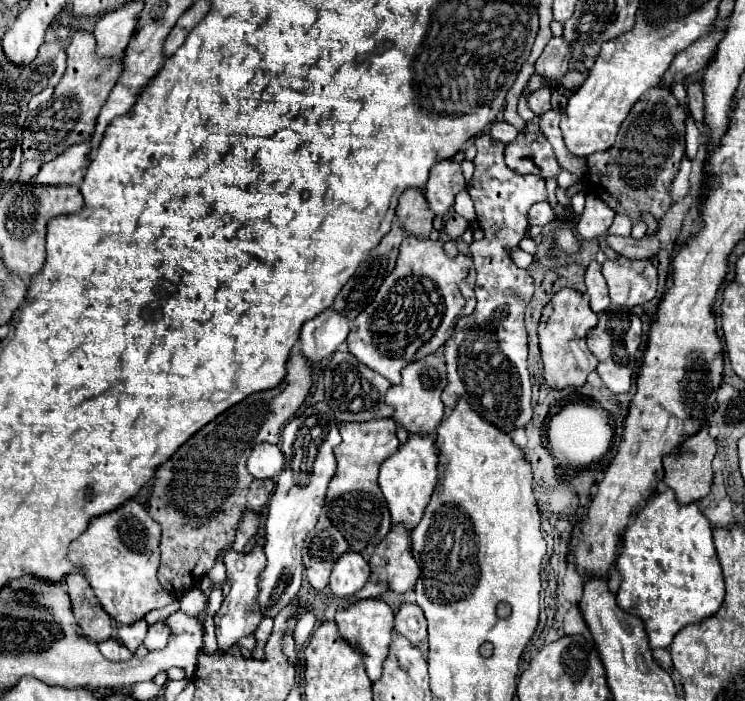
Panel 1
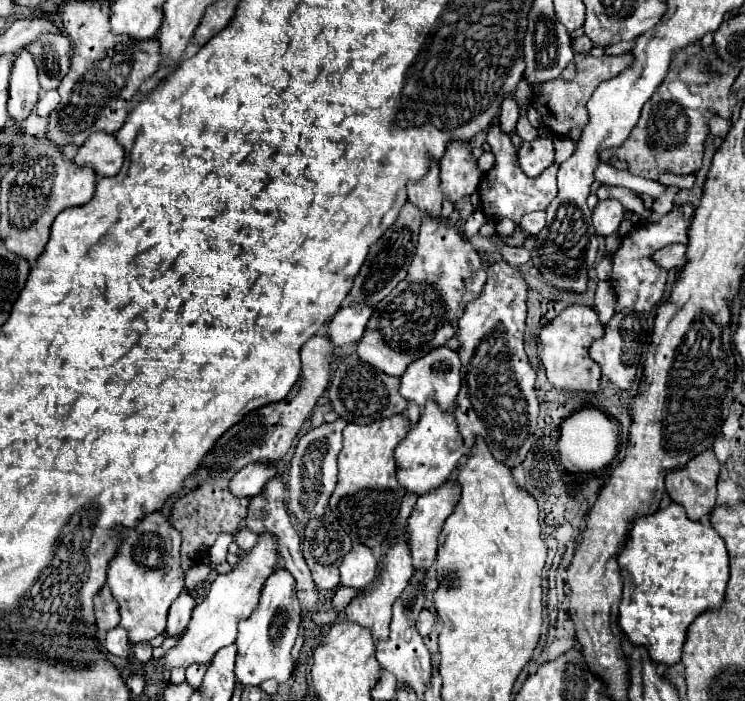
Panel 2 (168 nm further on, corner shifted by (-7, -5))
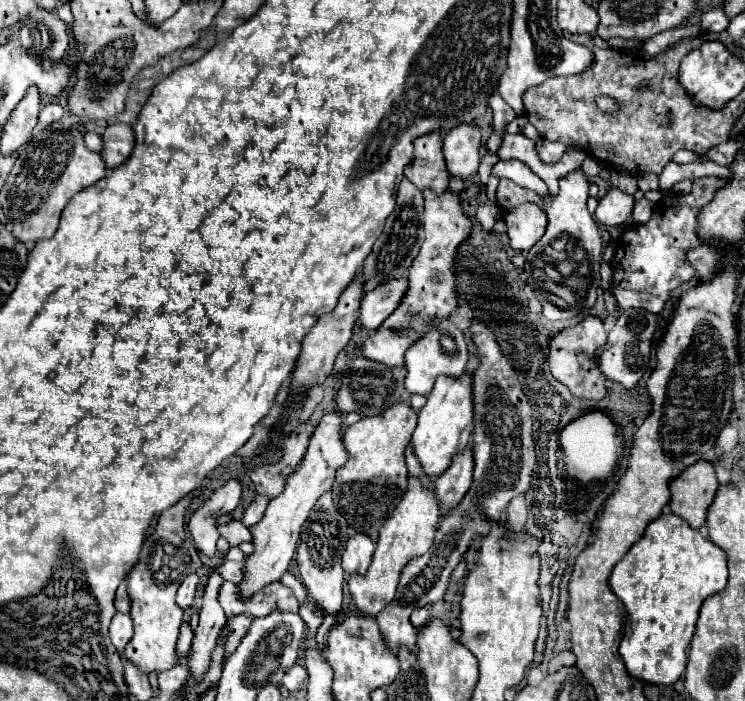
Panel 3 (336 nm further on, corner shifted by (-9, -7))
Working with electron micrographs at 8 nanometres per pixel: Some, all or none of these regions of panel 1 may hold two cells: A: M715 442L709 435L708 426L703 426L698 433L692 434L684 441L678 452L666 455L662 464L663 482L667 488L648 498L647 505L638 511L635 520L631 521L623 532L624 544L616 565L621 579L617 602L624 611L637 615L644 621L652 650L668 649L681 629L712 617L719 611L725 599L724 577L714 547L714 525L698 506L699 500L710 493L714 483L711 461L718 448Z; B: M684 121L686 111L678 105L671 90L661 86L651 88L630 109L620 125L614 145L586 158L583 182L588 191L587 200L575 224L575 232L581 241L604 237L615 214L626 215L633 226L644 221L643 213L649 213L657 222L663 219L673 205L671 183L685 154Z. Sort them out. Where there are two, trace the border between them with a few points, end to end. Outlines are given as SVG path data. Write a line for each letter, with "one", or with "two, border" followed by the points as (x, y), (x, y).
A: two, border (667, 487), (673, 491), (674, 497), (682, 504), (697, 502)
B: two, border (588, 192), (593, 191), (615, 213)

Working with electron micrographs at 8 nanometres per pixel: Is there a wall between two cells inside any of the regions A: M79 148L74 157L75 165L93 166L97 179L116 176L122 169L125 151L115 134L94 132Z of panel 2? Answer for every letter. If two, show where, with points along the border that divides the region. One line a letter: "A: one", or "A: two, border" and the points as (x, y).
A: one

